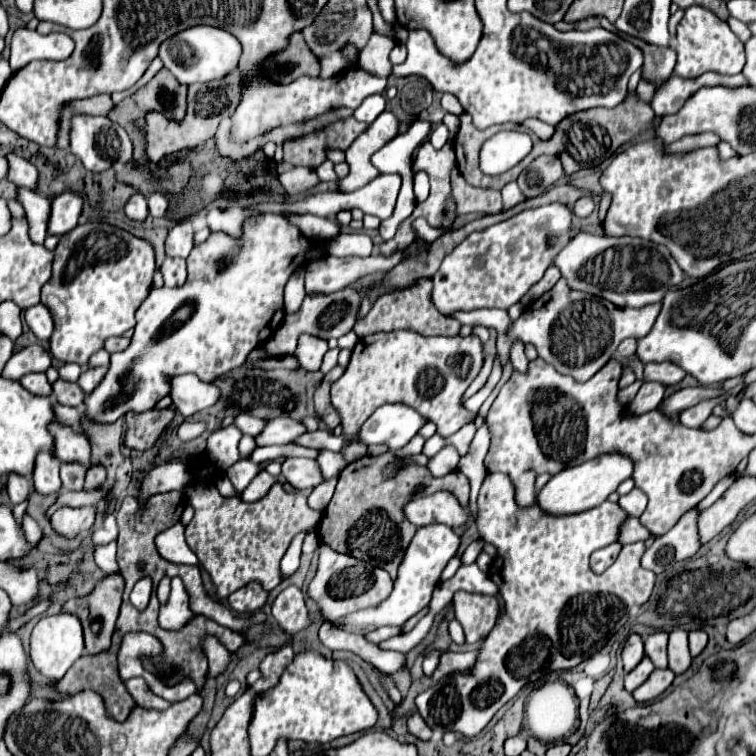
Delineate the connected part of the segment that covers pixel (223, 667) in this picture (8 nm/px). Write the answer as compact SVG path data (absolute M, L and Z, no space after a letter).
M214 636L206 638L202 642L202 648L204 648L204 652L208 656L208 662L210 662L208 664L208 680L214 680L214 678L218 678L220 674L224 674L228 670L230 662L232 662L230 652Z

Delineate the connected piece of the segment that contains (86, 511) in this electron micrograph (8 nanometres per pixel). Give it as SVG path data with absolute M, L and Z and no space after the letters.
M60 508L52 516L52 528L66 540L80 536L82 532L90 530L94 524L96 510L94 508Z

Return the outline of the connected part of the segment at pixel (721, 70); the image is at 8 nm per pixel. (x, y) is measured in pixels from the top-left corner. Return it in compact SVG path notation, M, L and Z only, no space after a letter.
M690 6L678 24L676 40L672 46L678 54L674 74L680 78L696 78L698 74L704 74L706 70L714 70L718 74L738 74L742 72L742 66L746 64L744 44L738 40L738 36L730 30L730 26L720 20L716 14L702 6Z

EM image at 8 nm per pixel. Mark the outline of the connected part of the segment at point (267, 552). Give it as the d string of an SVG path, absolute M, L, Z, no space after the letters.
M192 484L186 488L186 496L194 508L194 518L186 528L186 542L190 550L198 556L200 566L210 574L216 594L220 598L228 598L232 592L244 588L250 582L260 582L264 590L272 590L282 582L280 560L286 554L292 538L300 532L314 532L322 514L312 510L302 492L286 492L280 484L274 486L262 500L258 502L242 502L240 498L224 498L218 494L216 486Z

